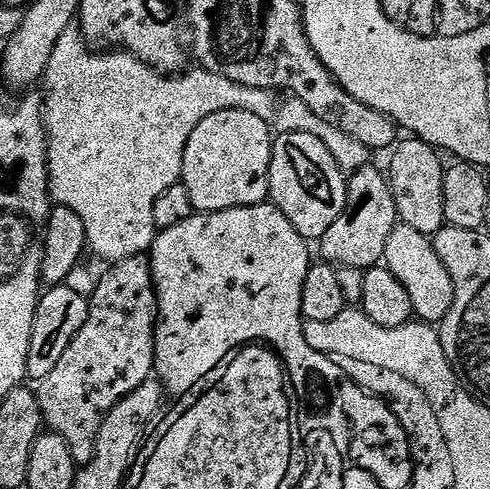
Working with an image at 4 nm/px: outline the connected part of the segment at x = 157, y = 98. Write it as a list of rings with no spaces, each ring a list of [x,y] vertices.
[[[75,25],[61,33],[57,46],[53,48],[53,57],[49,57],[43,109],[43,126],[47,128],[47,187],[58,206],[73,209],[73,213],[85,221],[88,248],[107,259],[108,264],[120,263],[138,255],[146,256],[150,252],[157,234],[153,205],[157,197],[169,189],[169,185],[182,180],[185,145],[189,145],[193,129],[197,129],[197,125],[213,113],[244,111],[253,113],[253,117],[261,117],[261,121],[270,124],[279,133],[313,133],[313,137],[317,137],[317,141],[322,141],[325,149],[333,153],[333,161],[337,161],[345,173],[360,171],[372,162],[372,152],[365,145],[353,141],[353,137],[341,133],[341,129],[333,129],[333,125],[321,121],[321,117],[317,117],[305,101],[283,97],[275,107],[277,95],[274,91],[237,85],[237,81],[229,81],[229,77],[217,77],[217,73],[202,69],[194,70],[176,76],[164,75],[125,50],[107,49],[100,53],[89,46],[83,32]]]

